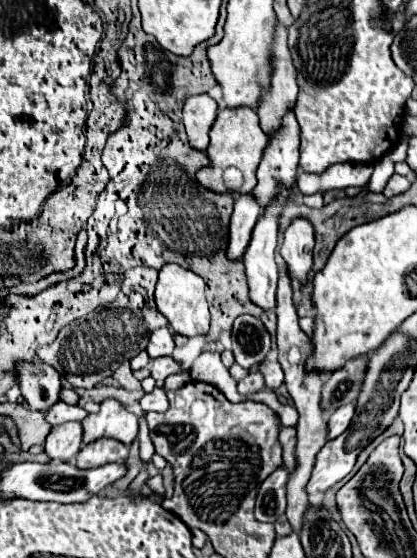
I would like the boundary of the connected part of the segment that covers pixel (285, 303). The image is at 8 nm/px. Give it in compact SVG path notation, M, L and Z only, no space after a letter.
M287 267L279 271L279 287L277 287L277 349L279 349L279 363L285 371L285 385L287 391L299 411L299 423L297 423L297 447L295 447L295 459L297 467L289 475L287 483L287 519L293 525L293 531L299 533L303 525L303 513L307 511L307 479L311 477L311 467L315 465L315 455L321 451L323 443L327 443L327 421L323 419L323 411L319 407L321 401L321 377L315 373L307 373L305 361L311 355L311 339L301 331L299 327L299 317L293 305L293 289L291 289L291 277L287 275Z

